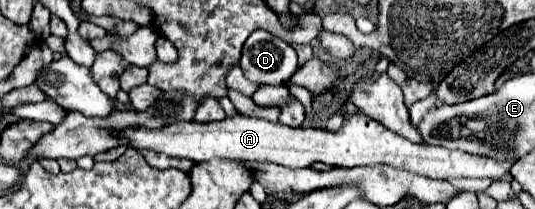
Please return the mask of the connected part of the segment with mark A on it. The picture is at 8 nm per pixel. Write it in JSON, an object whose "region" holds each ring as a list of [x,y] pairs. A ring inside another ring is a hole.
{"region":[[[237,114],[213,124],[199,122],[175,122],[163,130],[127,130],[131,148],[147,148],[163,152],[167,156],[191,158],[195,162],[227,158],[243,162],[271,162],[287,168],[309,168],[315,162],[323,162],[337,168],[355,168],[355,166],[375,166],[387,164],[391,168],[409,170],[413,174],[431,178],[431,180],[449,180],[449,178],[495,178],[499,180],[505,172],[511,170],[515,160],[493,160],[487,156],[467,154],[461,150],[447,150],[429,144],[413,144],[407,138],[387,130],[379,122],[367,118],[365,114],[355,114],[351,120],[345,120],[337,132],[319,130],[319,128],[289,128],[273,124],[263,118]]]}

